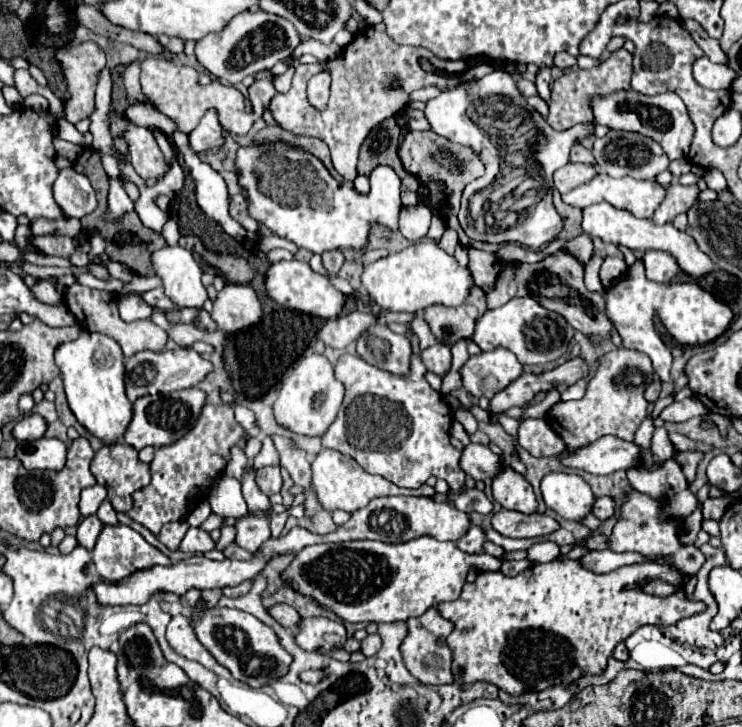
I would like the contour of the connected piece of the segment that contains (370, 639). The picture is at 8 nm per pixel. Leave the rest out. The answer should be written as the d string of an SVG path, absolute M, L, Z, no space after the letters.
M371 634L371 636L367 636L367 638L361 642L361 652L363 652L367 658L375 656L375 654L379 652L379 648L381 648L381 638L379 638L379 634Z

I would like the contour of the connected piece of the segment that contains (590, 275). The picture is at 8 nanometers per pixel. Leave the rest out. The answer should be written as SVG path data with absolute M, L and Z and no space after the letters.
M591 256L591 260L585 264L585 284L589 290L595 290L595 292L603 292L601 288L601 282L599 282L599 268L603 264L603 258L601 256Z

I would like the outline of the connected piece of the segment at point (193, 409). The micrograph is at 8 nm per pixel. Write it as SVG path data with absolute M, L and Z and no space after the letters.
M187 388L187 390L177 390L169 392L163 396L143 396L137 398L133 404L133 420L125 432L125 442L133 446L135 450L141 450L145 446L169 446L175 440L183 438L197 422L201 416L201 410L205 406L207 394L199 388Z

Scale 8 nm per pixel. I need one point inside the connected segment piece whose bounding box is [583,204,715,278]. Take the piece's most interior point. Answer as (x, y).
(611, 225)

